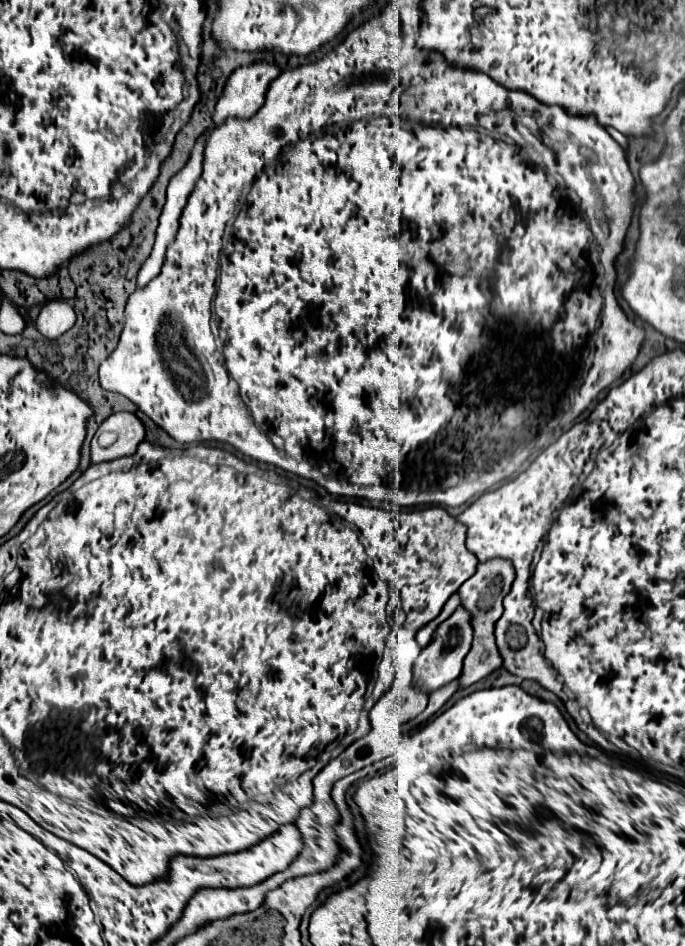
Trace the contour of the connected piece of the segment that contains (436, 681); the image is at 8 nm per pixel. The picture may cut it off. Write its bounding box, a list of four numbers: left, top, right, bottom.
[413,606,473,692]

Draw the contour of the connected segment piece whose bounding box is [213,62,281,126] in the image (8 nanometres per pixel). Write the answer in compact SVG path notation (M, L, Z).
M253 62L249 66L237 68L237 72L229 76L223 96L215 106L213 126L221 124L229 116L237 118L253 116L253 112L261 108L271 80L275 80L279 74L281 74L279 66L269 62Z

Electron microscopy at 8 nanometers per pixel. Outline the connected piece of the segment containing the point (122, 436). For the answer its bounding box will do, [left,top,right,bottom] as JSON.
[91,412,145,462]

